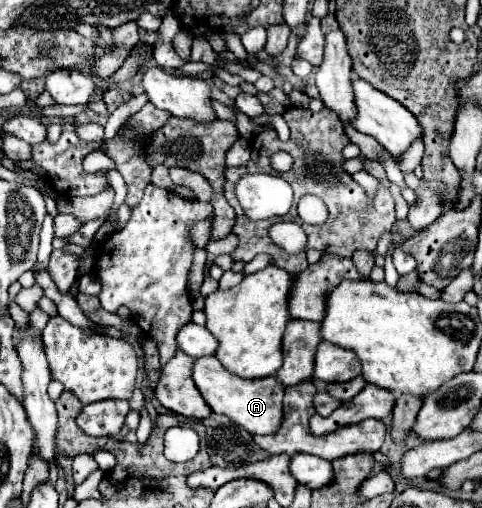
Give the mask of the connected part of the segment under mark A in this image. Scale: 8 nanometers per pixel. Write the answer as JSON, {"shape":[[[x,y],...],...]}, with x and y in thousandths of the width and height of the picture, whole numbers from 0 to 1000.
{"shape":[[[444,701],[411,705],[402,717],[402,752],[423,780],[427,795],[448,815],[473,819],[494,839],[510,843],[523,858],[527,854],[568,854],[585,835],[585,780],[589,756],[577,744],[535,744],[535,748],[506,748],[481,732],[473,732]]]}

